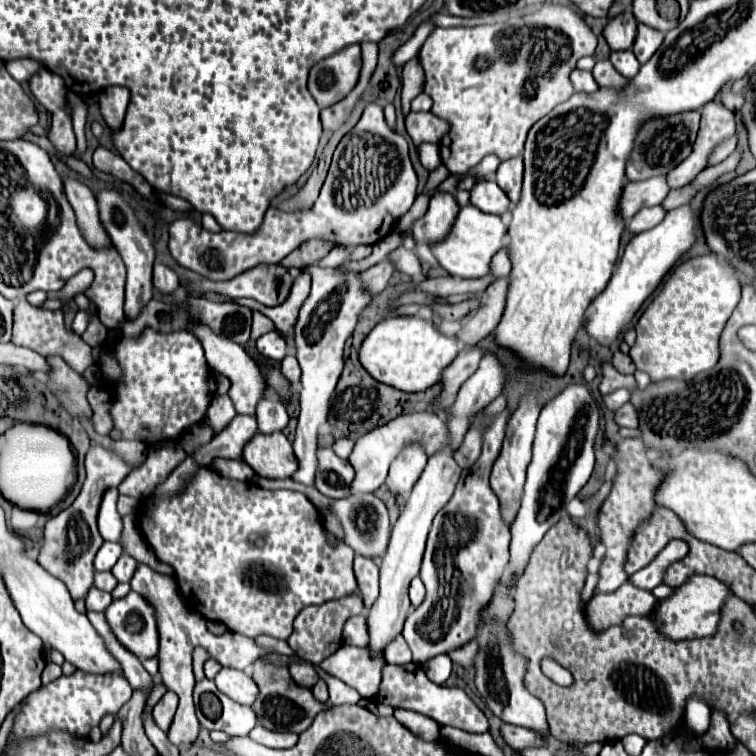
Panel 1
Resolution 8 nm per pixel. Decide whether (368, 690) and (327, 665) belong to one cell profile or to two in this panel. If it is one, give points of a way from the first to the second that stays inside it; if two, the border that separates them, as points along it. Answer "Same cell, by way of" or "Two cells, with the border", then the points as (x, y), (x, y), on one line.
Same cell, by way of (345, 674)

